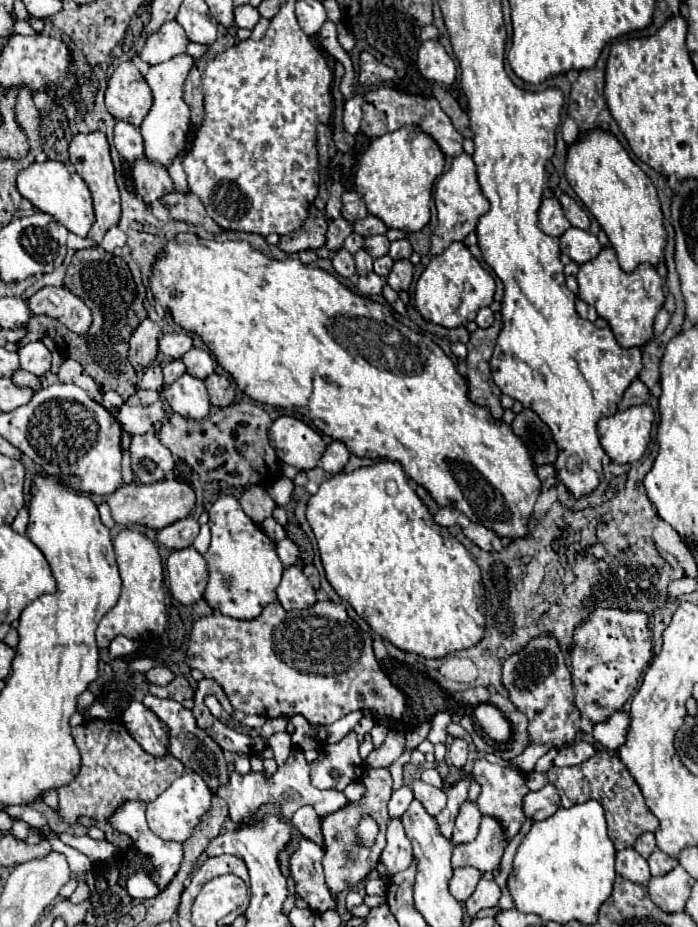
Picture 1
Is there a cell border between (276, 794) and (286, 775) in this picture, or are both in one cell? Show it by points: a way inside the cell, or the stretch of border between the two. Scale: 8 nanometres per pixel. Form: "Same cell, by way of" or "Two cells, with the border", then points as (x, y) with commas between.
Same cell, by way of (281, 785)

